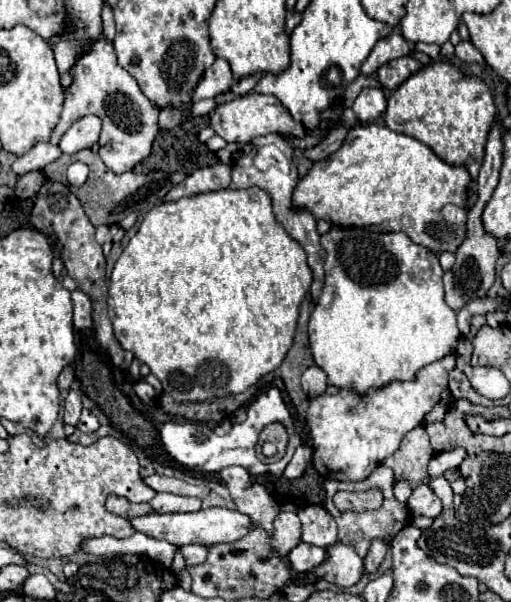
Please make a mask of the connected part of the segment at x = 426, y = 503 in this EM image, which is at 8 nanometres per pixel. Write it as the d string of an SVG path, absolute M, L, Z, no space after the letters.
M422 485L414 489L412 497L408 499L408 509L412 515L426 515L436 519L442 513L442 503L428 485Z

